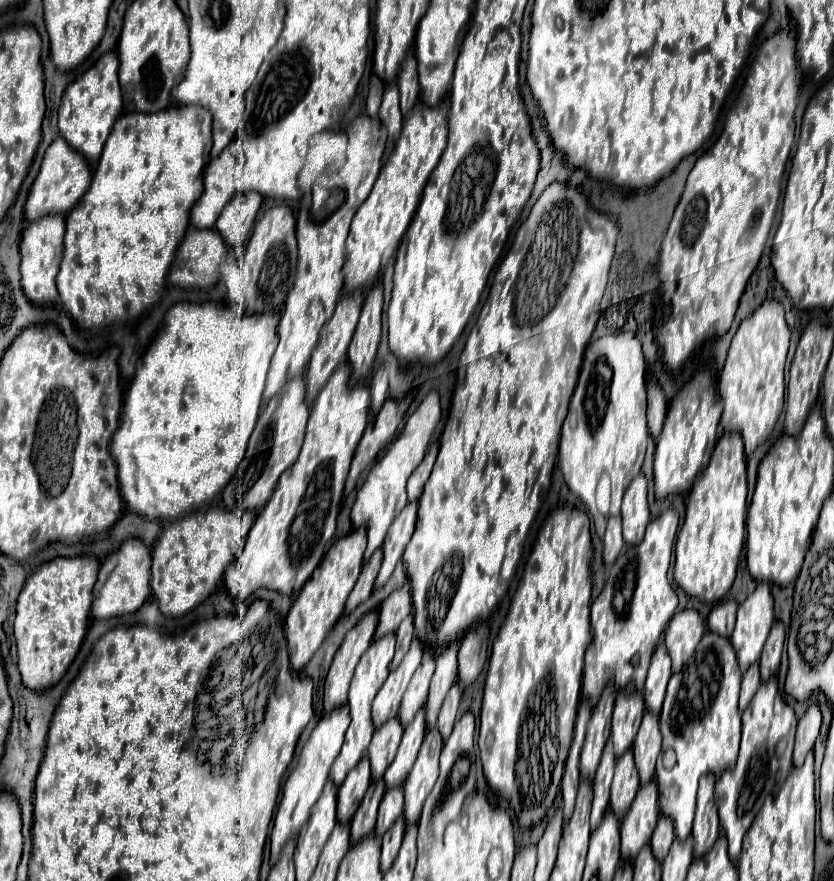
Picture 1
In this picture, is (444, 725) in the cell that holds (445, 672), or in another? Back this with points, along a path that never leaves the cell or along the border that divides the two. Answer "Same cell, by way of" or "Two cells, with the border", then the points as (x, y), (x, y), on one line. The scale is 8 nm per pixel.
Two cells, with the border (436, 727), (436, 721), (441, 706), (443, 705), (444, 699), (447, 697), (449, 690), (453, 687), (455, 680), (458, 679)

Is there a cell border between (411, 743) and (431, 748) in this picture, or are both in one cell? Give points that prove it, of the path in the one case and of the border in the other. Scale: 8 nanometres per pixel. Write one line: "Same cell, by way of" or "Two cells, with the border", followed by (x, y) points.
Two cells, with the border (404, 785), (417, 759), (428, 729)

